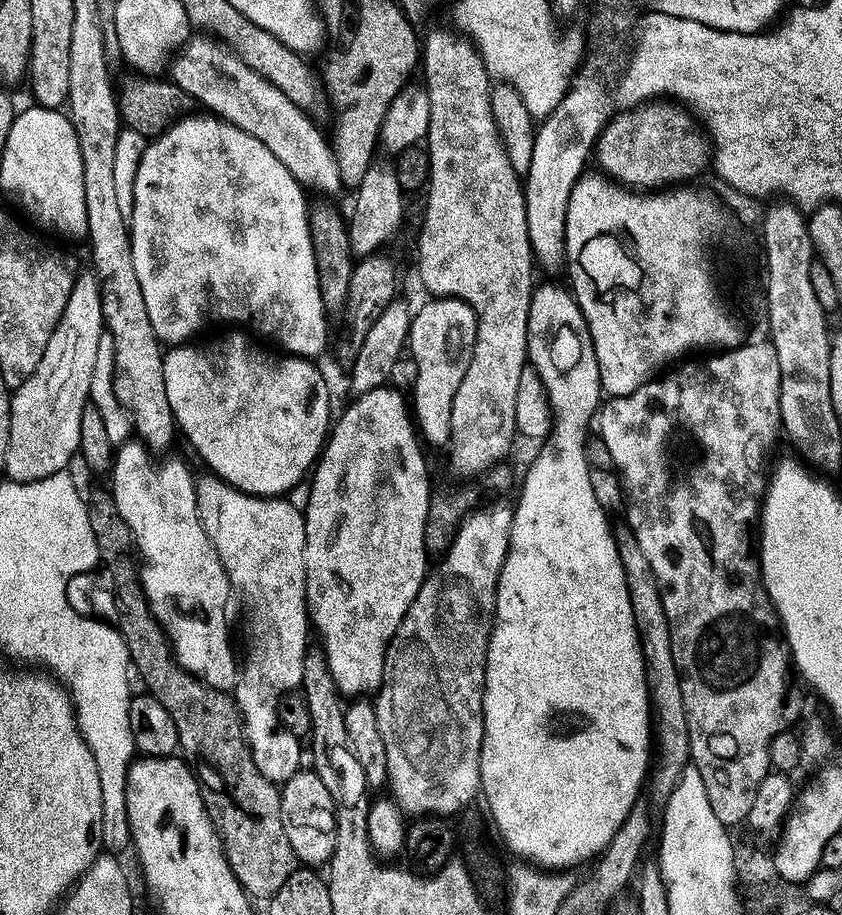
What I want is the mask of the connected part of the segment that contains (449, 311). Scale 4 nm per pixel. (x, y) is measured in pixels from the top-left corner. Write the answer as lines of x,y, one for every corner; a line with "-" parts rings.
432,298
429,304
415,309
412,325
408,331
407,351
412,352
412,360
416,363
416,385
410,392
410,408
414,413
414,423
422,437
423,443
447,445
452,439
450,430
450,414
454,406
454,394
458,386
462,386
462,378
466,378
466,366
472,357
476,341
476,315
466,302
451,298

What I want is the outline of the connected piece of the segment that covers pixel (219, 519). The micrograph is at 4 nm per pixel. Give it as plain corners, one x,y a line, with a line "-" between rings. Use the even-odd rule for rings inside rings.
219,480
216,484
203,484
196,486
196,513
200,515
202,526
206,530
206,534
210,538
210,542
214,546
214,550
218,554
218,558
224,567
224,573
228,576
228,583
231,591
236,592
244,599
244,620
248,623
248,653
245,654
244,660
242,656
242,667
238,672
238,679
234,689
234,704
244,715
244,720
257,732
257,736
250,740
252,749
252,760
258,766
258,770
270,783
283,786
288,779
298,771
301,771
300,756
296,752
292,752
298,744
297,737
292,736
287,730
281,726
279,706
282,697
291,693
293,690
299,689
304,683
304,654
309,651
308,632
310,636
310,620
306,615
306,601
304,599
304,543
307,542
306,530
304,529
304,513
301,509
291,505
288,498
269,498
266,496
247,496
245,492
239,492
230,484
225,484
223,480

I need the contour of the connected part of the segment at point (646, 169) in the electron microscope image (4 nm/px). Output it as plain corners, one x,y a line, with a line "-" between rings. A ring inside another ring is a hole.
667,98
654,100
646,104
637,104
635,108
629,108
618,112
618,116
613,115
608,123
604,125
600,131
600,137
596,140
594,149
594,160
600,163
599,171
607,176
609,180
615,180
617,184
625,185
633,190
664,190
669,186
680,186
685,182
692,182
696,175
703,170
704,167
709,167
710,161
714,156
714,149
709,141
707,132
704,131
699,120
688,111
685,105
679,102
673,102

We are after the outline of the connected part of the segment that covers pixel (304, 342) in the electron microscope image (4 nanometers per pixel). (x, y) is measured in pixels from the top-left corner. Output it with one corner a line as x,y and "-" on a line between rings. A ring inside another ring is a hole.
189,114
173,122
159,136
149,139
143,145
134,177
133,214
130,219
133,264
156,339
164,346
184,346
191,341
188,340
191,336
198,335
207,324
241,324
242,327
253,328
258,335
281,344
287,355
316,358
327,344
329,347
330,320
324,310
322,294
318,290
318,270
314,258
312,232
308,228
310,204
304,201
305,189
290,174
290,170
286,170
286,166
282,166
282,162
278,162
278,158
274,158
274,154
270,154
270,150
266,150
262,142
258,142
258,138
211,114
196,115

